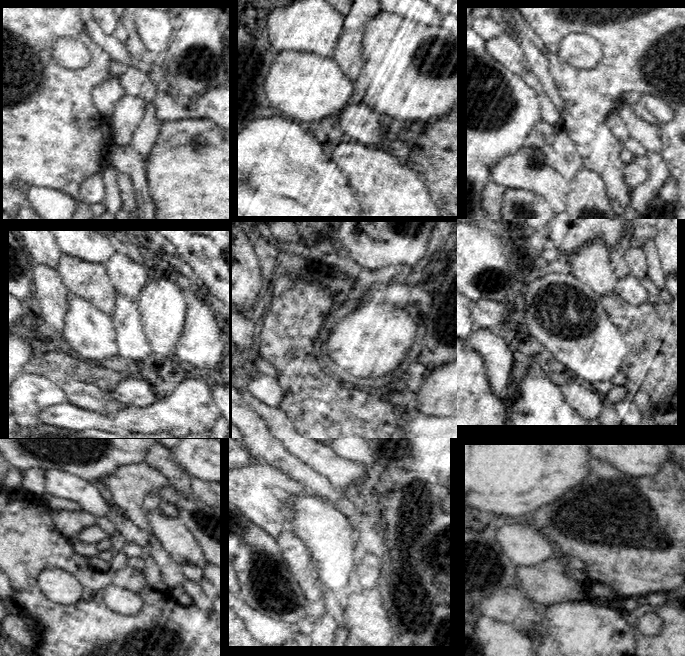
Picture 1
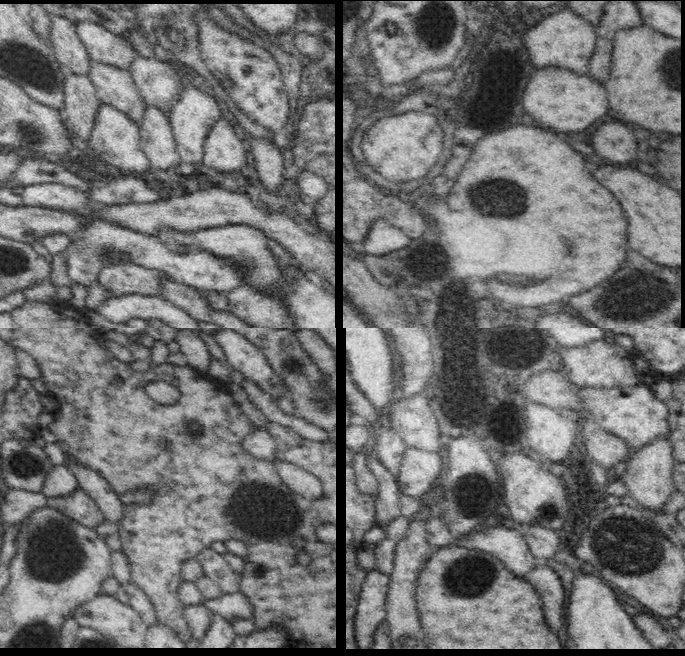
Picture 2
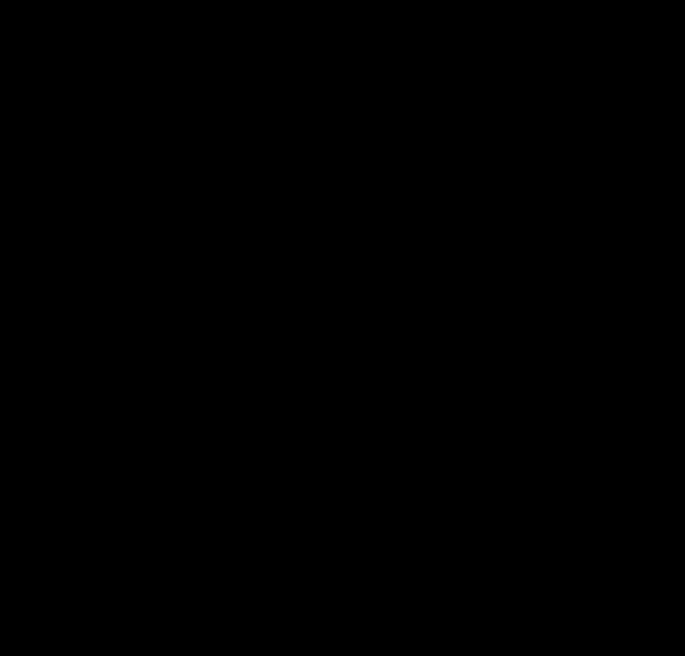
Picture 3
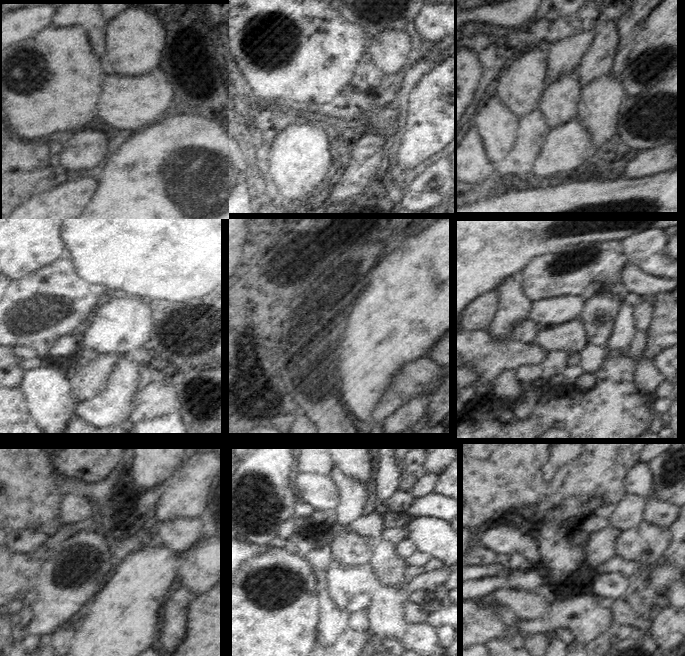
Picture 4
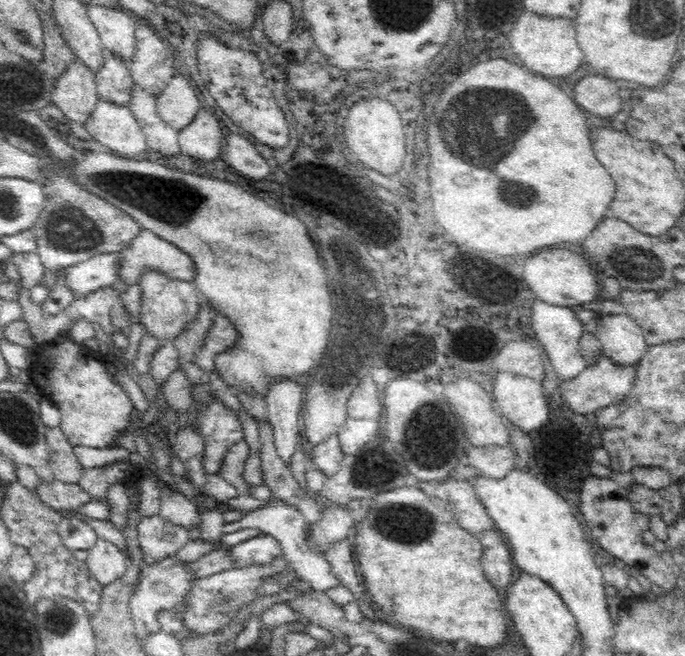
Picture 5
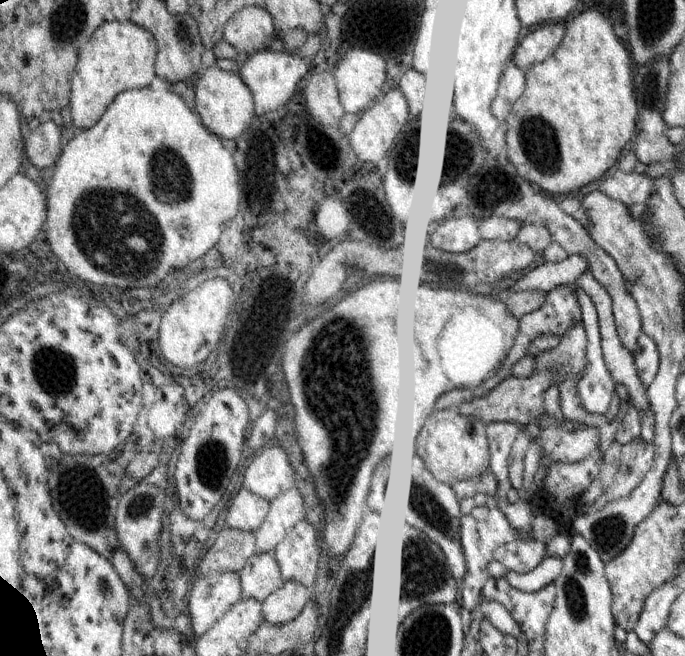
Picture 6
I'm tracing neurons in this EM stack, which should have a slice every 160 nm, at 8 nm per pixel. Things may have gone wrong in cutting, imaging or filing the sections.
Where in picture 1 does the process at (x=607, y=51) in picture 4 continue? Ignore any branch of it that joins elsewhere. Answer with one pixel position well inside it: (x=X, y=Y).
(x=39, y=243)

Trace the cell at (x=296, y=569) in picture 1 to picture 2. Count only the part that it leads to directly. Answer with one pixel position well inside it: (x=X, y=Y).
(x=322, y=355)

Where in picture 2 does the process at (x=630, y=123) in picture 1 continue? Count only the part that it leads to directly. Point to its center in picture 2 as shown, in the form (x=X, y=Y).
(x=216, y=567)

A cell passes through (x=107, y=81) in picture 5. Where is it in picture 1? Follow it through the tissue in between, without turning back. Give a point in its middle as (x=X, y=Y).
(x=90, y=281)

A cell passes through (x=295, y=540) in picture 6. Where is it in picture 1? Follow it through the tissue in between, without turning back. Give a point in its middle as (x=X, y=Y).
(x=92, y=332)

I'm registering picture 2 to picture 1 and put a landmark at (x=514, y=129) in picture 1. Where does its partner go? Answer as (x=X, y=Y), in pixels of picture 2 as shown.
(x=88, y=574)

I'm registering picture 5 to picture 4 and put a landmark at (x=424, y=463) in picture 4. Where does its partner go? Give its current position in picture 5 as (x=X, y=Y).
(x=260, y=404)

